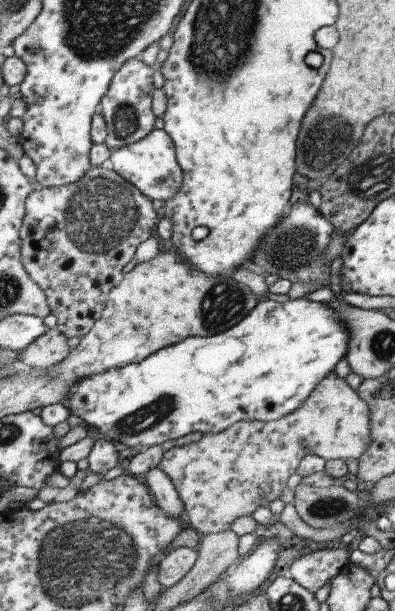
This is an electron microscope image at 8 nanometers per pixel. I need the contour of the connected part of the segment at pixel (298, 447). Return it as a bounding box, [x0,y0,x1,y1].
[161,372,371,535]

